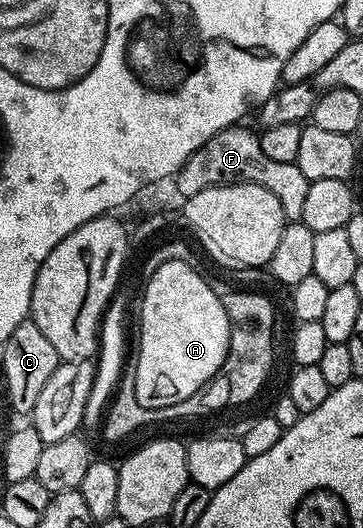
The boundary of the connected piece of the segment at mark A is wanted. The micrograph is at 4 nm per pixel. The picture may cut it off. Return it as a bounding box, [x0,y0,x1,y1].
[135,260,230,410]

